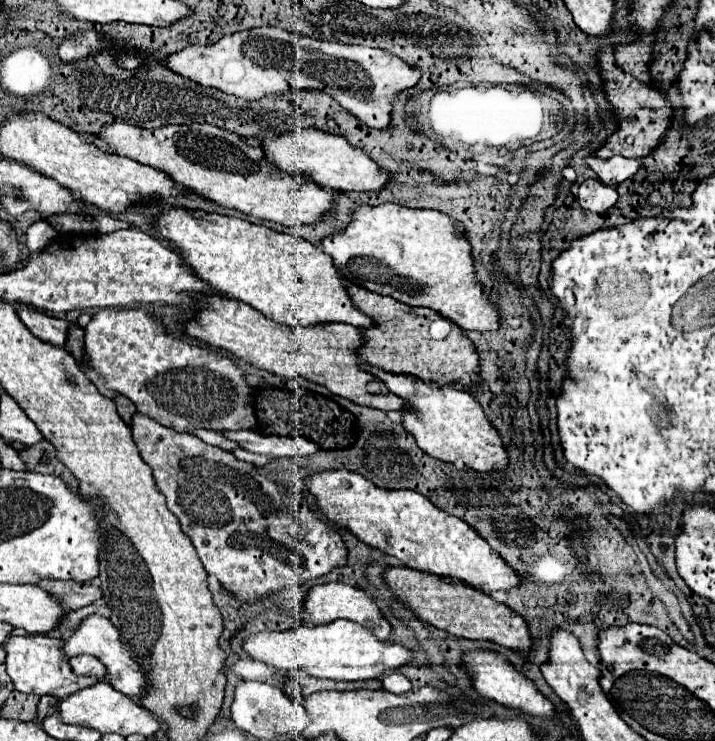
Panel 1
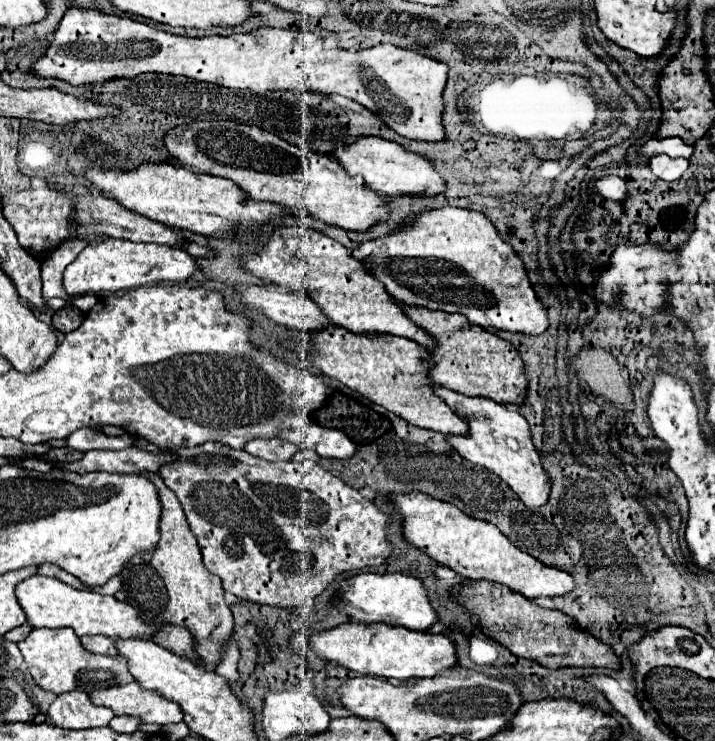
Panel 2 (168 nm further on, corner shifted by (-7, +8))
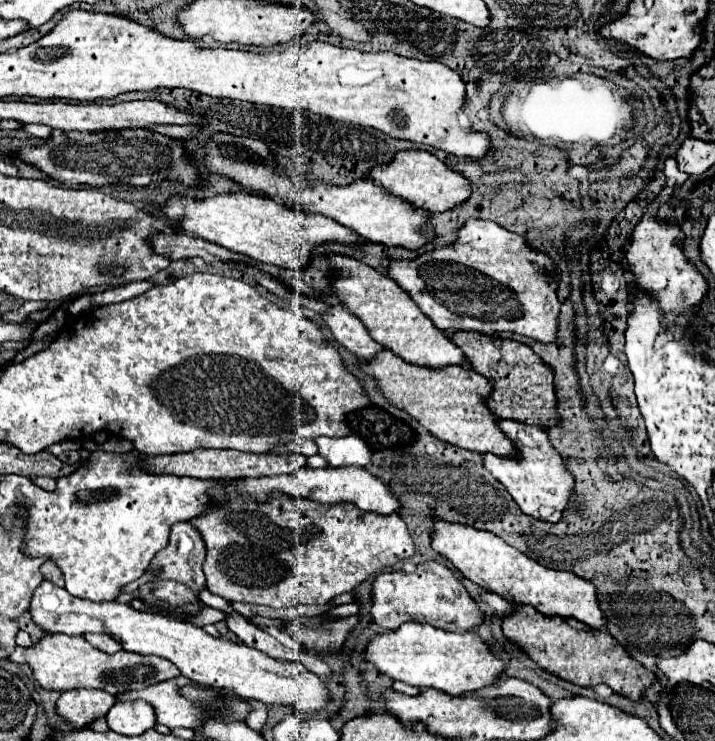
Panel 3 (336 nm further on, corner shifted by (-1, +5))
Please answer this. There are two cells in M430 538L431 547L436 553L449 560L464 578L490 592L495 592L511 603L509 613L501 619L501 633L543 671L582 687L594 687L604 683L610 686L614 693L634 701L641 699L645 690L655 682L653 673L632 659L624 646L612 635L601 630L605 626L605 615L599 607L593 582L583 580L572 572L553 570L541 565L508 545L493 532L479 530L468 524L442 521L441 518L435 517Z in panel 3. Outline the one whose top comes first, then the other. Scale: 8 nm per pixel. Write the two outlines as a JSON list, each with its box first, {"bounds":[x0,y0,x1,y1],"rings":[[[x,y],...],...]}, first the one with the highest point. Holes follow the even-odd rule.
[{"bounds":[430,517,605,629],"rings":[[[435,517],[430,538],[431,547],[436,553],[449,560],[464,578],[495,592],[508,603],[527,604],[544,616],[576,619],[595,629],[605,626],[605,615],[599,607],[593,582],[583,580],[572,572],[553,570],[541,565],[508,545],[493,532],[479,530],[468,524],[442,521]]]},{"bounds":[501,602,655,701],"rings":[[[513,602],[509,613],[503,615],[501,619],[501,633],[510,643],[513,643],[522,652],[525,652],[528,658],[532,659],[543,671],[574,685],[594,687],[597,684],[604,683],[610,686],[614,693],[637,701],[641,699],[645,690],[655,682],[655,675],[646,670],[637,660],[632,659],[627,650],[624,649],[624,646],[612,635],[601,629],[586,626],[586,624],[576,619],[544,616],[544,614],[534,609],[533,606]]]}]

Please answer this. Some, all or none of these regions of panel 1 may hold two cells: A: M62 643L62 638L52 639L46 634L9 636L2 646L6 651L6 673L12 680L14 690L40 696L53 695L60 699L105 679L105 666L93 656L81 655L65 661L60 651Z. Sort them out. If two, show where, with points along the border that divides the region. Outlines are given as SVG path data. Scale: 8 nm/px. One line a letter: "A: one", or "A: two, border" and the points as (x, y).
A: two, border (68, 661), (69, 668), (75, 674), (99, 679)

